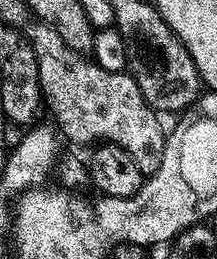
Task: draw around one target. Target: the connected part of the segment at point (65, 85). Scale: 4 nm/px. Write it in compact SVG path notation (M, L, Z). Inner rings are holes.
M52 25L30 26L27 39L33 44L37 62L37 80L41 86L43 103L53 113L54 121L52 122L56 130L64 138L66 135L73 143L93 143L92 145L113 143L128 153L131 161L135 161L135 165L139 165L142 176L148 177L155 174L159 165L167 157L167 131L166 128L161 128L161 123L157 120L160 119L158 112L149 106L149 102L143 97L132 75L125 71L111 73L100 67L98 63L83 57L82 52L71 50Z

